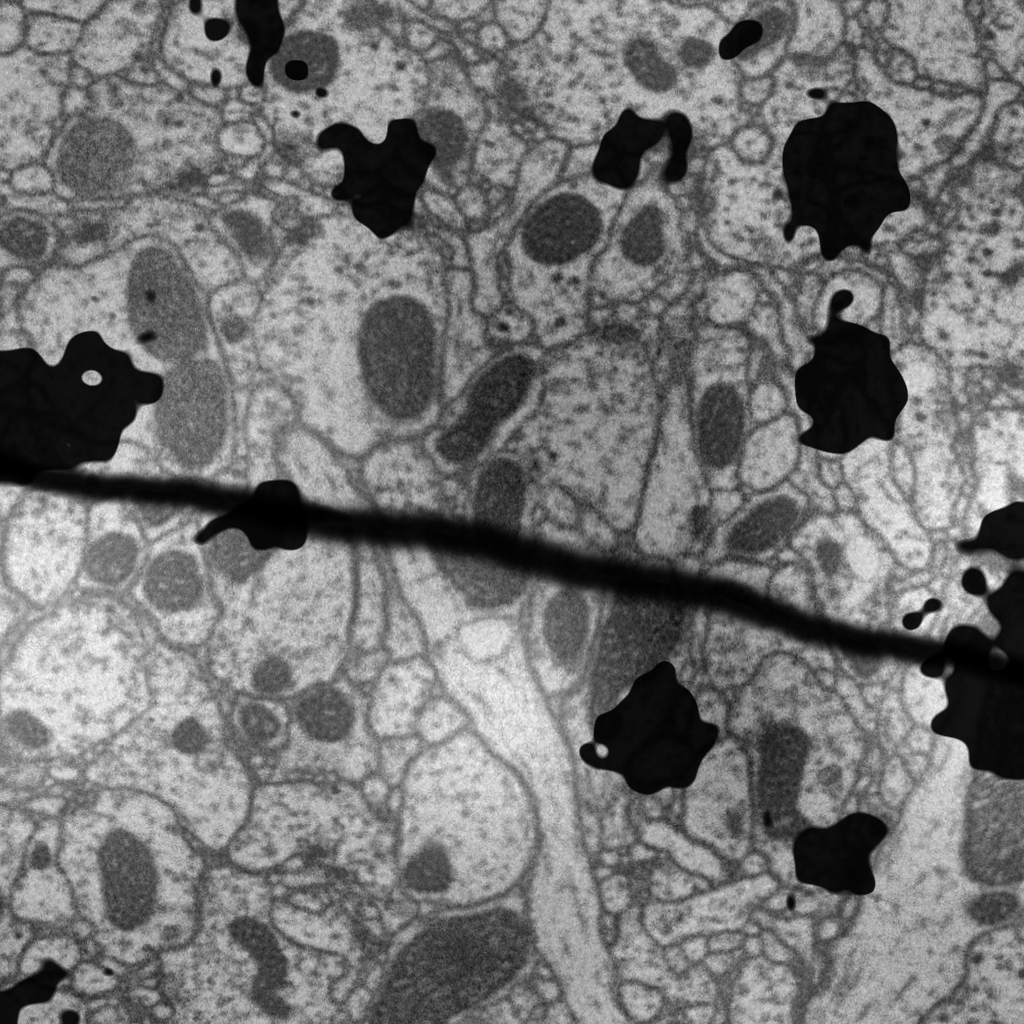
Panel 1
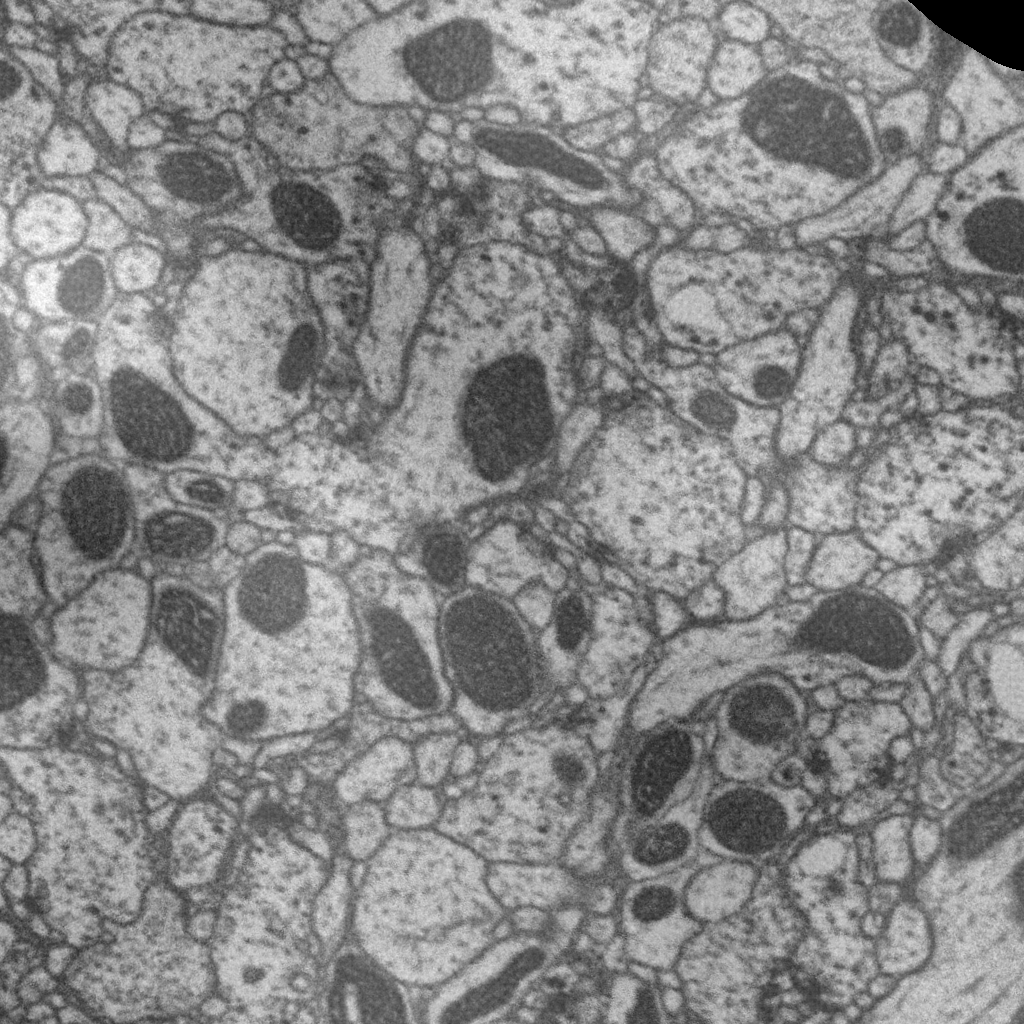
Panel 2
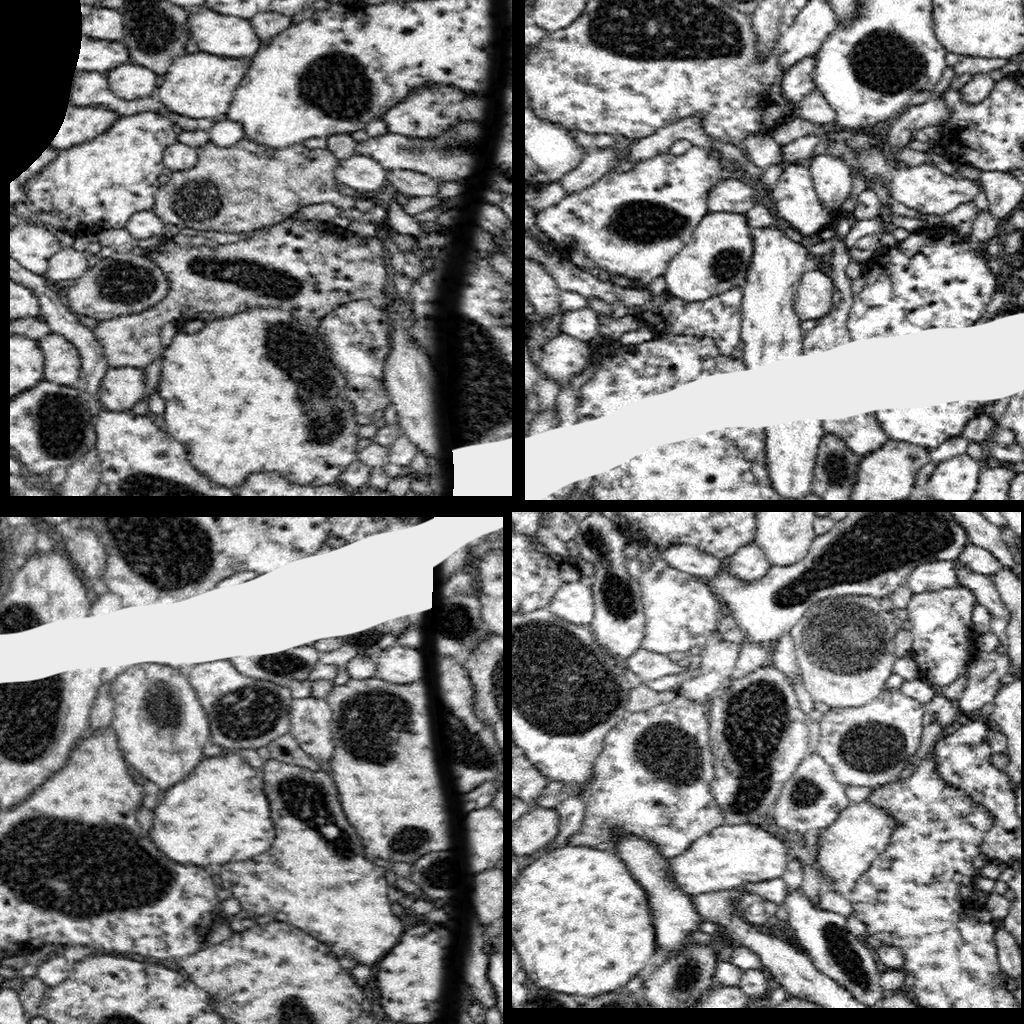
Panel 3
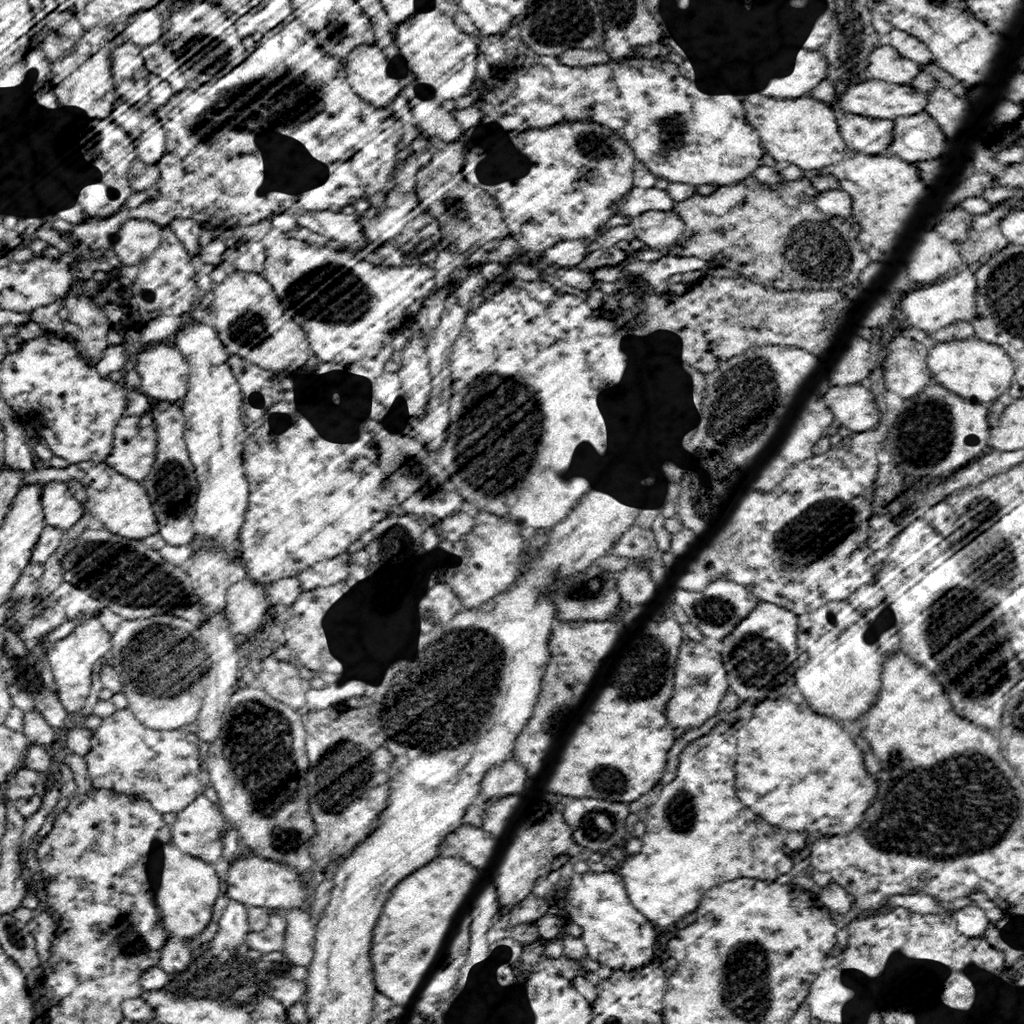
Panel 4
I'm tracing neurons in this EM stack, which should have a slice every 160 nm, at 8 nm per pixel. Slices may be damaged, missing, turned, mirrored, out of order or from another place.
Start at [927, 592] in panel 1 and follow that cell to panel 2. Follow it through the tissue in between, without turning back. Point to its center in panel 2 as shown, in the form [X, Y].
[924, 836]

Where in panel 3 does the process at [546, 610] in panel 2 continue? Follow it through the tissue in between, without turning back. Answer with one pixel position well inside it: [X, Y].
[573, 602]

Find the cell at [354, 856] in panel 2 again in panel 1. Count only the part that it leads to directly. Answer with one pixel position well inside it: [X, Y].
[393, 755]

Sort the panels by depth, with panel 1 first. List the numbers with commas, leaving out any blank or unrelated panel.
1, 4, 3, 2

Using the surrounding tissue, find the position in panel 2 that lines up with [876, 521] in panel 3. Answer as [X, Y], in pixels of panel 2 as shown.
[831, 614]

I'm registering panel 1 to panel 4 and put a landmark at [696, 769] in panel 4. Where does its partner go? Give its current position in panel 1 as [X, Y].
[180, 671]

